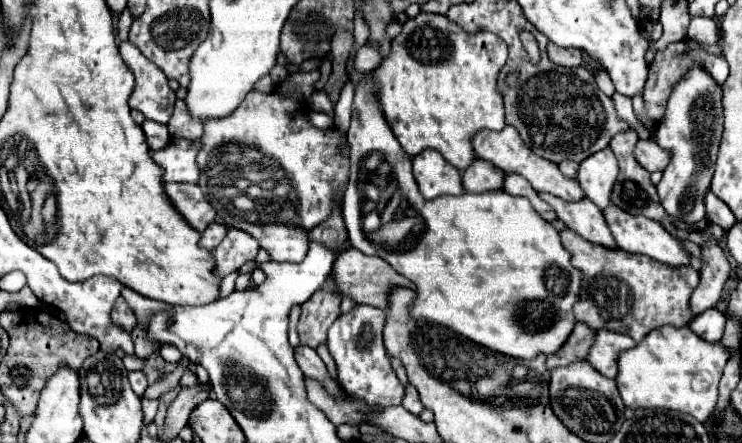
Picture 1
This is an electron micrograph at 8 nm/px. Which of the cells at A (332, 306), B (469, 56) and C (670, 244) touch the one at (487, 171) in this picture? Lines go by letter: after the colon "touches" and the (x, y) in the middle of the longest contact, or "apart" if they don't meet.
A: apart
B: touches (469, 164)
C: apart

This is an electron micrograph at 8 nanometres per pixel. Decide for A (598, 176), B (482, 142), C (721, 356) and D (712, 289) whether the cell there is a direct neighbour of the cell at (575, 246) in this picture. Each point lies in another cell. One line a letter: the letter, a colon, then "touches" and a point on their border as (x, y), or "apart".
A: apart
B: apart
C: touches (659, 326)
D: touches (692, 293)

